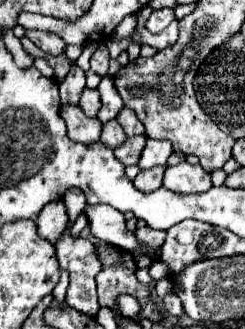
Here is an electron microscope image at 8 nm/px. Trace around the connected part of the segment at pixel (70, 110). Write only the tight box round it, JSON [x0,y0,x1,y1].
[61,105,101,143]

